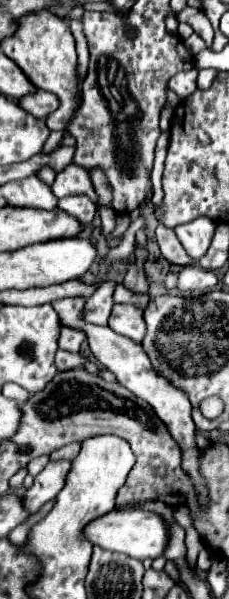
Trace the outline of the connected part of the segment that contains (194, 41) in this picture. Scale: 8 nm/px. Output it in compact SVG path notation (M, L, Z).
M192 33L188 39L184 39L184 45L192 51L192 55L200 53L202 49L206 49L206 43L204 43L204 41L202 41L202 37L200 37L200 35L196 35L196 33Z

